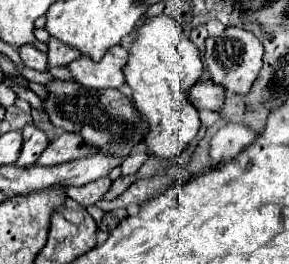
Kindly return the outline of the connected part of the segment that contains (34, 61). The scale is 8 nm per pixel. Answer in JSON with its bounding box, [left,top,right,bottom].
[18,45,46,71]

